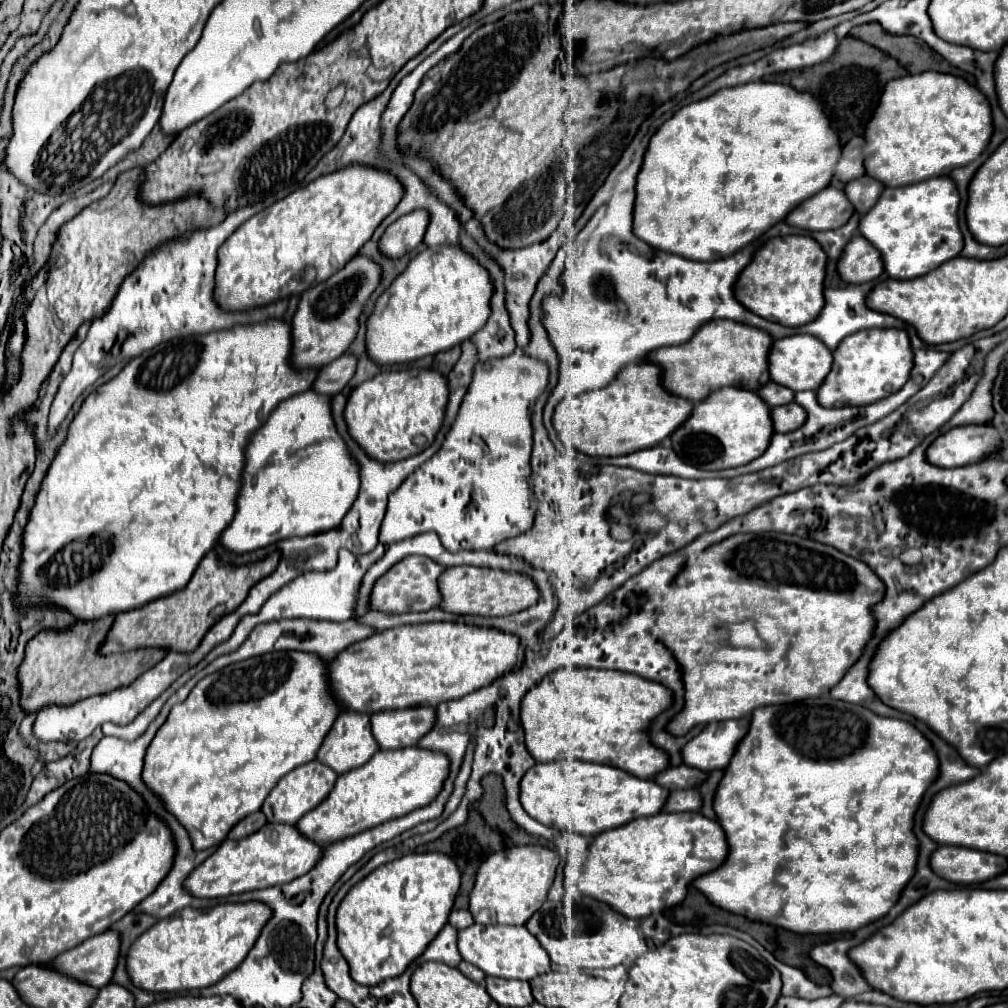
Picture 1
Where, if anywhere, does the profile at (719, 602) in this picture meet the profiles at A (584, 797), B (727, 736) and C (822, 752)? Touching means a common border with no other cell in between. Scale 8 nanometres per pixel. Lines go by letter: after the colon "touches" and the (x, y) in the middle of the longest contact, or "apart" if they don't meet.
A: apart
B: touches (724, 720)
C: touches (785, 703)

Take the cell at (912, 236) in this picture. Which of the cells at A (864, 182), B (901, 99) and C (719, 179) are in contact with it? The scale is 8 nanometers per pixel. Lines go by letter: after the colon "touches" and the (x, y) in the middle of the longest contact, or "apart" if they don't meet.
A: touches (874, 204)
B: touches (917, 181)
C: apart

